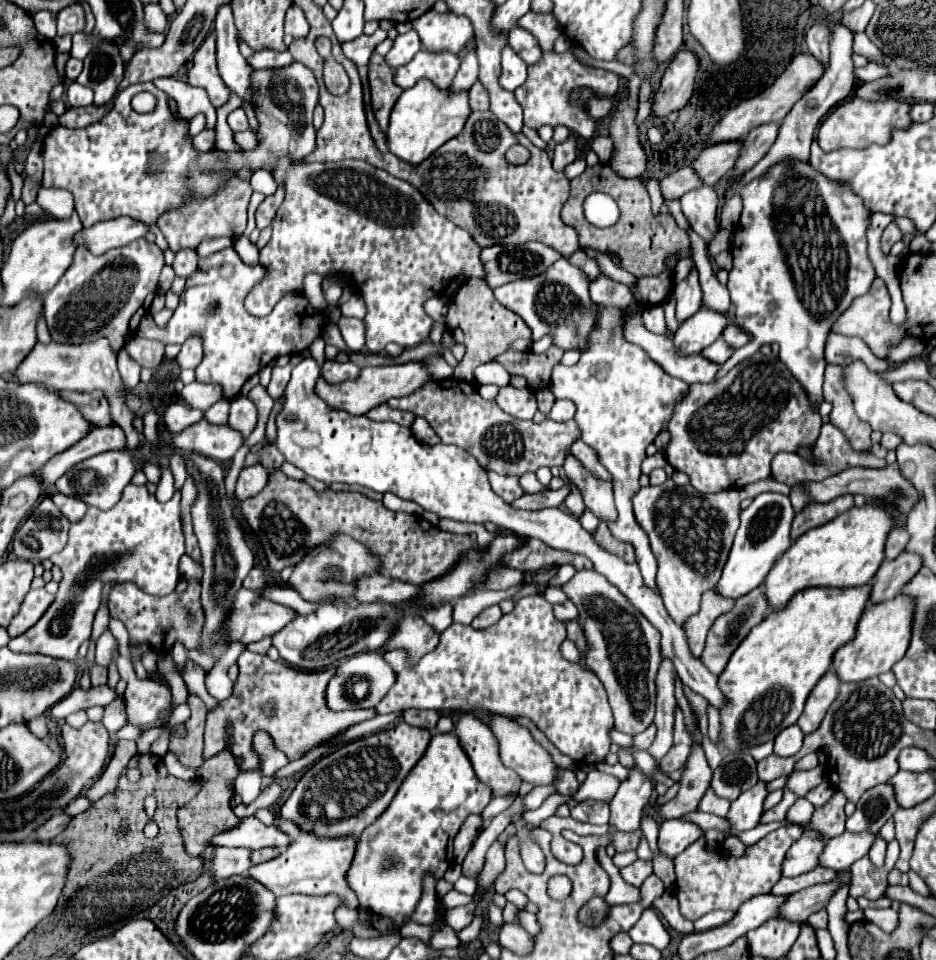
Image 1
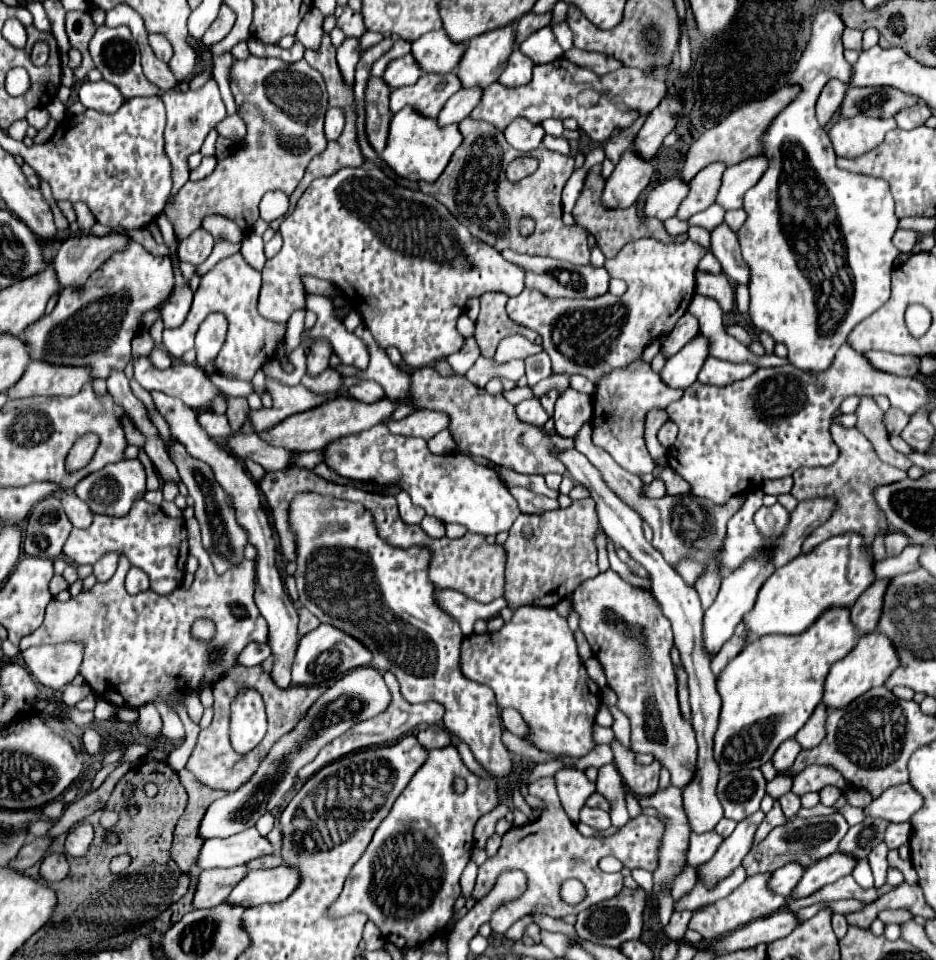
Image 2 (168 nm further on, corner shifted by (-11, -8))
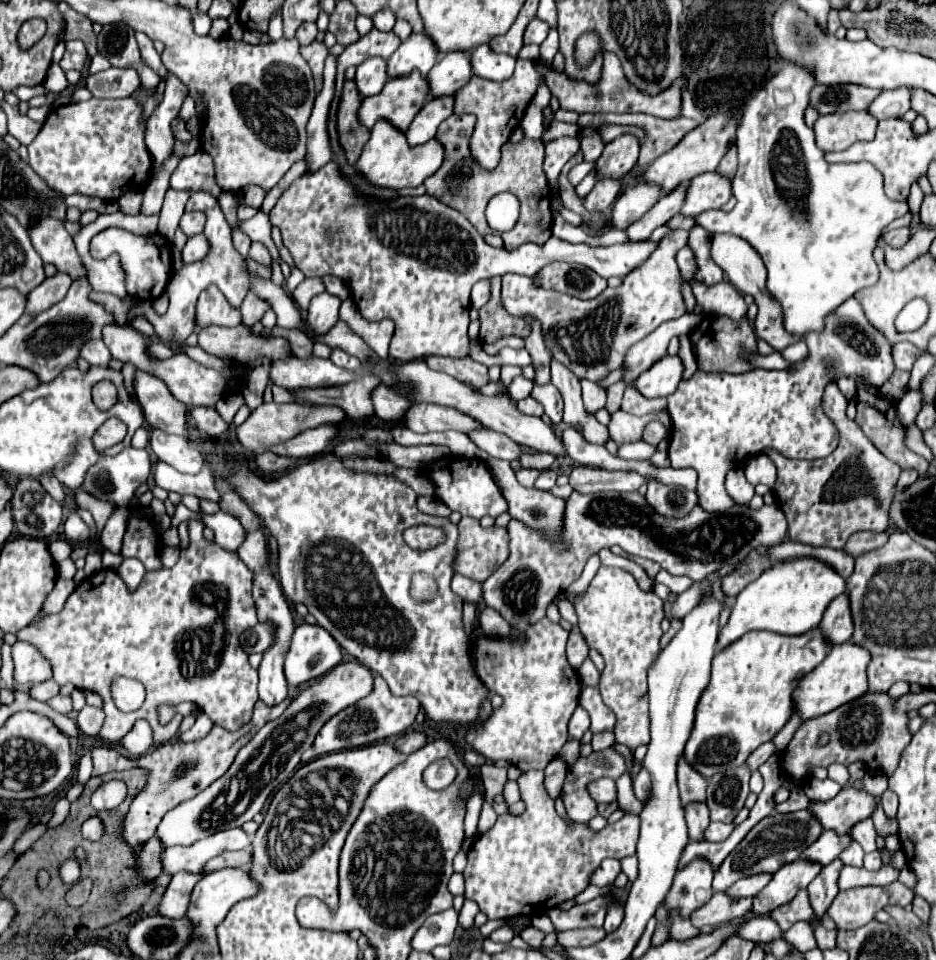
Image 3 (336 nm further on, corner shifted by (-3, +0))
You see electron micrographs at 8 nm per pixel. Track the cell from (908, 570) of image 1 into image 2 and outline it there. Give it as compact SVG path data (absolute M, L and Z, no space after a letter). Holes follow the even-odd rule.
M886 579L874 581L858 597L858 603L854 603L850 607L850 621L854 623L858 635L868 635L868 633L872 633L876 629L878 617L882 613L882 597L884 597L886 585L888 585Z

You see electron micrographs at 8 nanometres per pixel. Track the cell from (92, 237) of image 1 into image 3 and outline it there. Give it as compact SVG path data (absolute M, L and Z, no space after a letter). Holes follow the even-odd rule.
M56 271L54 277L46 277L34 291L28 293L28 313L30 311L44 311L46 307L52 307L60 299L66 297L66 291L72 285L72 277L64 271Z

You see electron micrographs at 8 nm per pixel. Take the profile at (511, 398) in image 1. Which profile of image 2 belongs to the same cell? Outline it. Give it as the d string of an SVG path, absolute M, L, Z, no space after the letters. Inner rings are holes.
M528 399L528 401L518 403L516 413L518 413L520 421L536 425L536 427L544 427L544 423L548 421L548 415L546 415L546 411L538 399Z

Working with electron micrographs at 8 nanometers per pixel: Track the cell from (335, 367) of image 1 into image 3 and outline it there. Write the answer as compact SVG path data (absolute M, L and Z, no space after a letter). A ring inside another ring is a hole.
M378 385L372 391L370 399L374 403L376 417L380 417L382 421L394 419L394 415L402 415L402 411L410 409L410 403L404 403L404 399L400 395L396 395L394 391L390 391L386 385Z

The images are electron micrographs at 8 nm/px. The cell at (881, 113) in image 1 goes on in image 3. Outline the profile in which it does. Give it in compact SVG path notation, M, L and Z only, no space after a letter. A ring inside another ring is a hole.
M846 111L822 115L814 123L816 145L822 151L844 151L856 141L870 141L876 135L878 121L868 111Z

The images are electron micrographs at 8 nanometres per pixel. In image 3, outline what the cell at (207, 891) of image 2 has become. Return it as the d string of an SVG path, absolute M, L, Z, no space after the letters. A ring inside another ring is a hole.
M180 871L172 877L164 897L162 897L162 903L158 907L160 915L164 917L170 917L170 919L178 919L178 917L184 917L186 911L188 911L188 905L190 905L190 895L192 895L192 889L194 885L206 875L206 871L200 871L200 873L190 873L190 871Z

